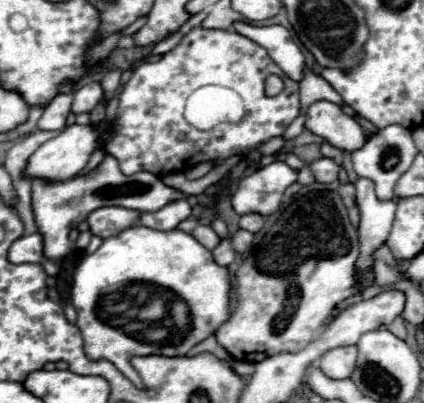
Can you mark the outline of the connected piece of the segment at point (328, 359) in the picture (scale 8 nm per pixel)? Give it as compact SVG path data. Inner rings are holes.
M337 347L327 351L319 361L317 367L329 379L349 379L353 375L353 363L357 361L357 347Z

